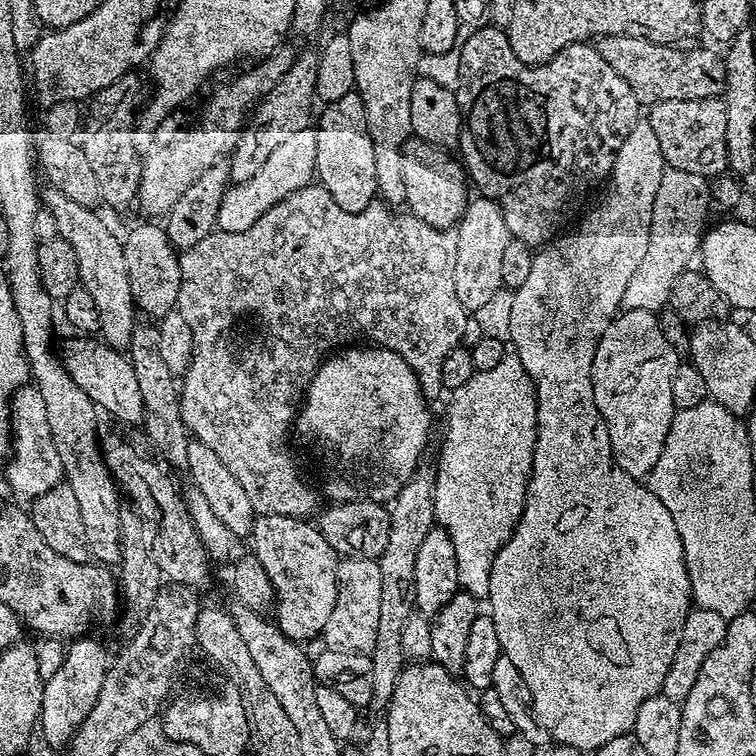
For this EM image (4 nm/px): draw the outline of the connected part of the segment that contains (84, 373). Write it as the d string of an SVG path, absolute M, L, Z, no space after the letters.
M72 338L62 350L63 364L74 380L89 395L100 410L108 411L116 420L124 424L143 425L144 402L138 378L134 374L132 361L121 349L112 348L96 338Z

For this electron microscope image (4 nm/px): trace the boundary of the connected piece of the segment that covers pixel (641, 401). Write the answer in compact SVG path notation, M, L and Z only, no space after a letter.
M646 310L621 311L602 334L598 350L594 350L592 367L594 402L610 434L614 458L622 471L639 481L643 481L654 470L654 462L658 462L658 457L662 454L670 422L678 411L674 406L674 397L670 395L670 386L674 370L681 364L682 356L674 350L674 346L670 346L670 342L666 342L662 330L658 330L656 318L657 313Z

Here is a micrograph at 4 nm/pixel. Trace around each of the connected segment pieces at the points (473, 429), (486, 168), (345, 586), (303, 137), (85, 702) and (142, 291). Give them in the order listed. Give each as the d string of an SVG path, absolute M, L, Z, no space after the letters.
M505 354L498 366L476 371L466 386L451 389L450 396L452 401L448 404L448 421L444 424L440 461L434 464L434 514L436 524L444 528L450 542L454 542L461 589L471 596L484 598L490 590L494 558L511 538L524 508L524 493L532 475L532 455L536 445L536 387L520 359L515 354Z
M485 26L469 31L463 37L458 48L458 55L460 57L460 82L455 89L455 94L456 103L460 106L462 121L458 149L460 148L461 154L464 155L462 164L466 169L467 179L474 185L475 191L476 188L480 191L477 193L481 197L496 201L506 218L508 235L511 239L521 240L529 246L543 246L555 240L577 219L578 213L585 207L584 199L591 194L592 188L598 187L600 183L601 187L611 177L614 158L618 154L618 150L622 150L622 142L626 142L626 134L630 134L630 130L636 125L637 120L641 119L642 106L634 98L632 87L618 75L618 70L614 70L614 66L610 66L610 62L606 62L606 58L602 58L599 47L588 42L566 46L545 64L529 66L518 59L514 50L510 50L508 33L505 29Z
M353 556L341 559L336 565L338 570L338 594L334 610L322 633L323 647L327 650L342 652L371 653L378 638L378 614L382 595L382 570L379 563L366 558Z
M309 126L298 130L298 134L292 135L287 142L282 142L282 146L278 146L278 150L274 150L274 154L270 154L270 158L266 158L262 170L258 170L258 174L254 174L254 178L241 184L233 183L229 187L222 198L221 208L217 214L216 223L219 231L250 230L250 226L254 226L254 222L258 222L258 218L262 218L262 214L266 214L266 210L270 210L270 206L282 202L282 198L307 188L309 184L313 183L315 174L316 129Z
M76 638L67 645L67 652L62 666L56 670L54 678L50 678L44 682L44 693L42 694L42 706L40 707L40 723L38 725L39 735L44 735L44 740L52 748L63 749L65 745L71 741L76 735L78 729L82 726L82 722L86 718L86 714L90 714L90 710L94 710L94 702L98 702L98 690L102 690L102 682L108 673L110 663L110 652L103 648L96 640L88 640L89 638Z
M156 222L144 223L148 224L140 225L128 237L123 237L126 270L130 274L130 290L137 309L143 315L144 312L148 315L145 317L159 318L176 308L182 270L177 248L172 244L165 229Z

